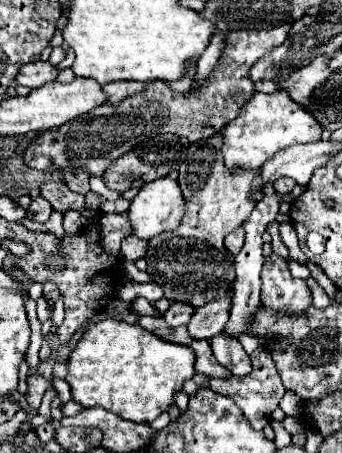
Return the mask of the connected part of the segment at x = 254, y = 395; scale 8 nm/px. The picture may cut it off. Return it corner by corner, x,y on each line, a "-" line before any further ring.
267,349
253,351
251,353
251,363
253,363
253,371
247,377
231,377
231,375
227,379
211,377
209,379
209,387
215,393
231,397
235,401
235,405
245,413
245,417
251,423
251,427
259,431
259,429
263,429
271,421
271,413
279,407
279,401
281,401
285,389
283,389
279,371
275,369
275,361
273,361
271,353
267,353

